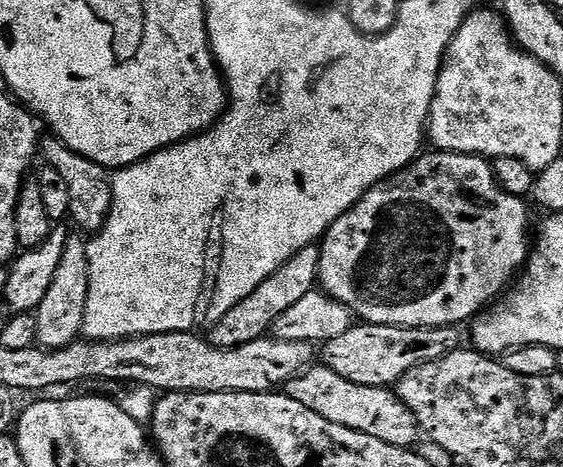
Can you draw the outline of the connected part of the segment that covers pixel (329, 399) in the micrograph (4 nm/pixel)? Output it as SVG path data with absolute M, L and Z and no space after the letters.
M311 364L285 383L284 392L332 424L359 430L364 432L364 436L376 436L376 440L384 440L384 444L407 448L419 445L420 431L416 416L412 416L412 408L401 402L393 389L384 386L364 388L364 384L352 384L352 380L344 380L344 376L336 376L332 368Z

